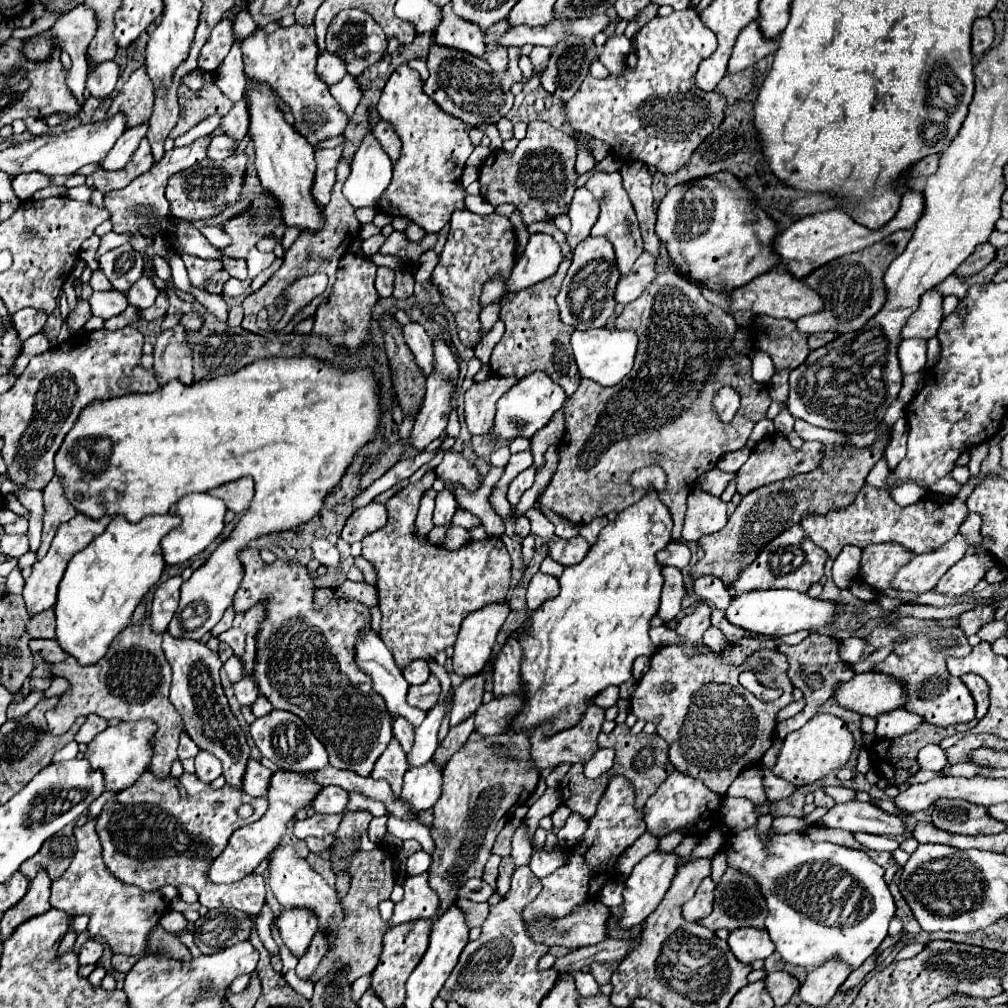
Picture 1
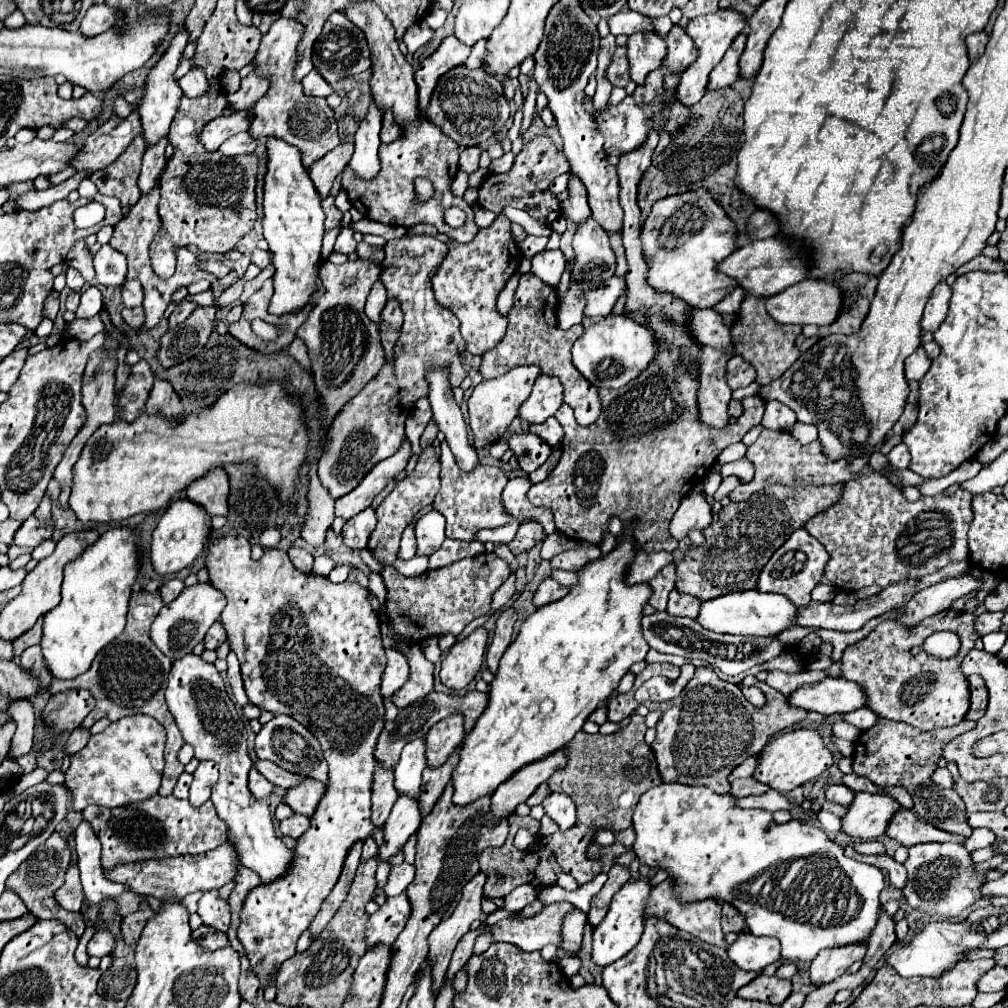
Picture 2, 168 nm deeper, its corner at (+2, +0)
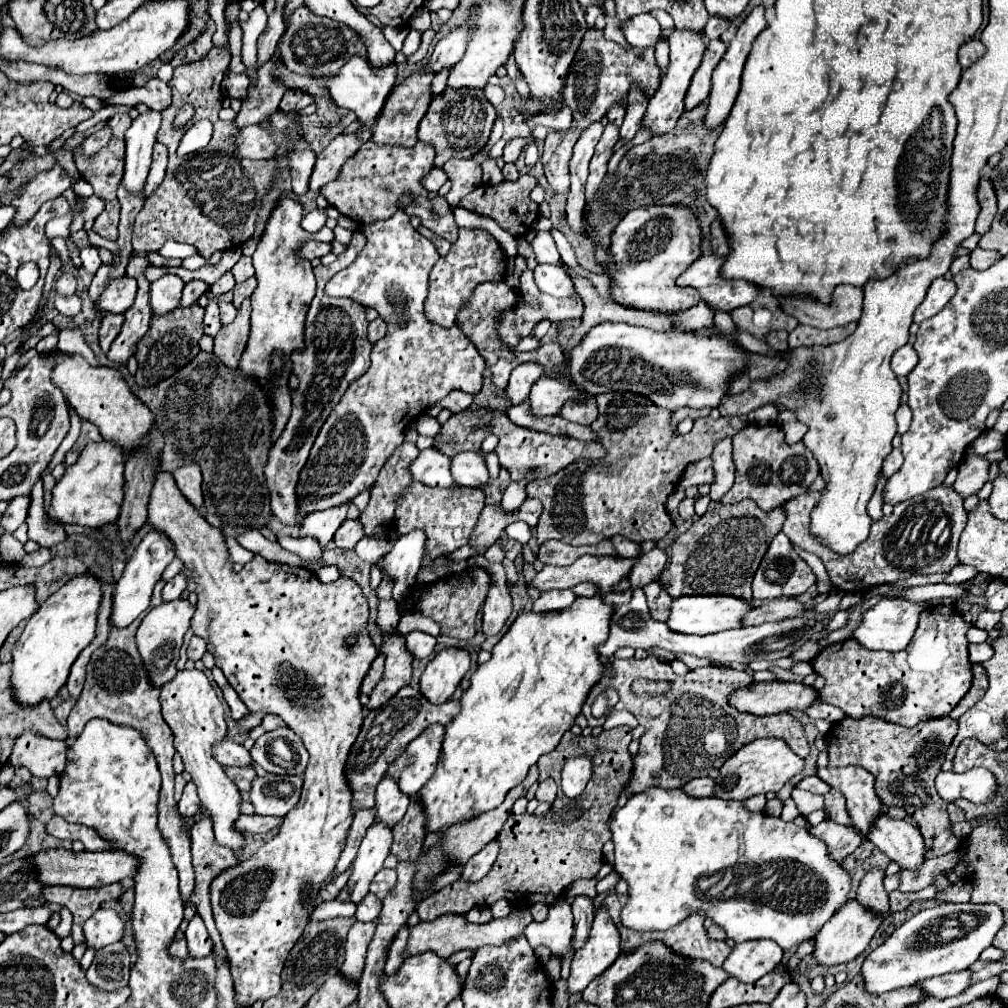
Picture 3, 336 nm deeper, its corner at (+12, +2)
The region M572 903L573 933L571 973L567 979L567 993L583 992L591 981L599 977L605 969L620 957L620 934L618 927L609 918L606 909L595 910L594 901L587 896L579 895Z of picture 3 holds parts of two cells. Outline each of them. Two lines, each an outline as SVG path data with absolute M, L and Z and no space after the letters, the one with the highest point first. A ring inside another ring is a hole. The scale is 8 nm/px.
M579 895L574 898L572 903L573 933L572 933L572 952L581 949L589 938L594 916L596 915L594 901L587 896Z
M599 908L594 916L587 942L574 952L570 961L567 993L583 992L591 981L620 957L620 934L606 909Z

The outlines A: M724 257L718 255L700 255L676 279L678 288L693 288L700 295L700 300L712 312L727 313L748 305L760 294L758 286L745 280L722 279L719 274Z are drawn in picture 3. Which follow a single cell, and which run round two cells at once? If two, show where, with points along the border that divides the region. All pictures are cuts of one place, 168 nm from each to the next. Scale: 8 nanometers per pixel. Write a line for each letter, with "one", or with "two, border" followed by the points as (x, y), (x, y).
A: one

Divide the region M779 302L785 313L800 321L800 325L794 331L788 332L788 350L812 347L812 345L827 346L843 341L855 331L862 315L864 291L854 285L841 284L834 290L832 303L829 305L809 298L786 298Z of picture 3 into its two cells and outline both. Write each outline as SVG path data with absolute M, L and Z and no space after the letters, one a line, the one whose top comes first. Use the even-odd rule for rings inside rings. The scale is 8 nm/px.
M841 284L834 290L829 305L809 298L786 298L779 302L782 310L796 317L800 325L830 330L851 322L858 323L862 315L864 291L854 285Z
M856 322L830 330L821 330L809 325L798 325L794 331L788 332L788 350L812 347L812 345L833 345L849 337L855 328L857 328Z

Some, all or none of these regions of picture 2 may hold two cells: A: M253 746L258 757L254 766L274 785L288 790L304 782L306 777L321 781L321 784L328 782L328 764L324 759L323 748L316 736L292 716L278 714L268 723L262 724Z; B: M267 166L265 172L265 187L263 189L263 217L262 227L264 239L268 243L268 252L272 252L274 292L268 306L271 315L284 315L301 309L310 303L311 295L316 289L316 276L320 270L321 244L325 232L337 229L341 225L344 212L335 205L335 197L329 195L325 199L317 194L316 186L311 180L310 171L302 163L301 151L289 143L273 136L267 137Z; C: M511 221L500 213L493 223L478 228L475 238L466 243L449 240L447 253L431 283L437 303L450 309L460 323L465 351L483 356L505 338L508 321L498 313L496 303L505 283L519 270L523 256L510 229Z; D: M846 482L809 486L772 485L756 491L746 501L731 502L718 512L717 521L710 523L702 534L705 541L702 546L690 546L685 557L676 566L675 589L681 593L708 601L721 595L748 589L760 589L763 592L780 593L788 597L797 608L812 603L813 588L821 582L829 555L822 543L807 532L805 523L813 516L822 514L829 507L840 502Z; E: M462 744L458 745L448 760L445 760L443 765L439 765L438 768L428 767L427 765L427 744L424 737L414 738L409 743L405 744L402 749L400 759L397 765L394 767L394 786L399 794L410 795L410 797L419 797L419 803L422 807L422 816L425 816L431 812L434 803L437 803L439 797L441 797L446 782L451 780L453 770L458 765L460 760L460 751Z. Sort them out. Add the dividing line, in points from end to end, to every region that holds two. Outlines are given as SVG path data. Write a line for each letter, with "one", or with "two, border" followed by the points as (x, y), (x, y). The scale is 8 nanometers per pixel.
A: two, border (258, 760), (266, 759), (282, 768), (307, 776)
B: two, border (322, 199), (320, 206), (325, 216), (323, 228), (326, 231)
C: one
D: two, border (803, 527), (797, 528), (772, 553), (758, 573), (756, 587)
E: two, border (427, 767), (421, 774), (419, 796)

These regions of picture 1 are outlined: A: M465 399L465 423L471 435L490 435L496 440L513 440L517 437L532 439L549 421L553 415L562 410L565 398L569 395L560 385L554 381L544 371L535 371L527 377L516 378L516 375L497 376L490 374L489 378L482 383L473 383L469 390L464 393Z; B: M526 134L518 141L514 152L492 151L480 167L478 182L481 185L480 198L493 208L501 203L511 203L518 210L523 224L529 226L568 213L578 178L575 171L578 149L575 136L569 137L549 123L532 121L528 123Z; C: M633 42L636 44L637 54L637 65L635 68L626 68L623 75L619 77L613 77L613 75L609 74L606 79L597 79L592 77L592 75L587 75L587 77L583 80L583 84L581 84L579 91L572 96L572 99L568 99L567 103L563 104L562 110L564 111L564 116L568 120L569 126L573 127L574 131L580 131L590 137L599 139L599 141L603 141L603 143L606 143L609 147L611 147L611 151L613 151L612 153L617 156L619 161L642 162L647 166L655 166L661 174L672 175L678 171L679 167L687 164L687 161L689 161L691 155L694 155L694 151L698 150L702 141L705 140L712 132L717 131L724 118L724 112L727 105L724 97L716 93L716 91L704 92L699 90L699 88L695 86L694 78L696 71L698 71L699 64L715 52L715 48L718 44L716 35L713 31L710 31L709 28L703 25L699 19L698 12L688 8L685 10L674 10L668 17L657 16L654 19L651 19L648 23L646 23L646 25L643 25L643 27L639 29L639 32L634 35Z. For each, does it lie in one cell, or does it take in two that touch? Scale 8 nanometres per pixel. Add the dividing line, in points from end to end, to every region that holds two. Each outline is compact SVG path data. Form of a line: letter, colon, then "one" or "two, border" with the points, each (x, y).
A: two, border (519, 378), (495, 403), (493, 426), (489, 432), (490, 434)
B: one
C: one

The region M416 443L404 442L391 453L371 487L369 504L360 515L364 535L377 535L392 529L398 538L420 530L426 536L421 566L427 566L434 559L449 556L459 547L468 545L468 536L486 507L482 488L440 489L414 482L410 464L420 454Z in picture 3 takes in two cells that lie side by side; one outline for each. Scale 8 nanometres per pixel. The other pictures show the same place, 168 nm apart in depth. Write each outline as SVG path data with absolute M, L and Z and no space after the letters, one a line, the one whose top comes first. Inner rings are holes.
M404 442L401 443L401 445L395 449L395 452L391 453L391 456L385 461L383 468L376 478L376 482L373 484L373 487L371 487L371 499L369 499L369 504L366 506L366 509L362 511L362 515L360 515L364 535L377 535L378 533L383 533L391 529L397 495L406 489L411 482L414 482L409 467L420 454L419 452L420 450L416 447L416 443Z
M411 482L397 495L391 529L398 538L414 530L423 532L426 540L421 566L427 566L434 559L449 556L459 547L468 545L468 536L471 536L480 513L486 507L485 496L482 488L460 486L460 488L440 489Z

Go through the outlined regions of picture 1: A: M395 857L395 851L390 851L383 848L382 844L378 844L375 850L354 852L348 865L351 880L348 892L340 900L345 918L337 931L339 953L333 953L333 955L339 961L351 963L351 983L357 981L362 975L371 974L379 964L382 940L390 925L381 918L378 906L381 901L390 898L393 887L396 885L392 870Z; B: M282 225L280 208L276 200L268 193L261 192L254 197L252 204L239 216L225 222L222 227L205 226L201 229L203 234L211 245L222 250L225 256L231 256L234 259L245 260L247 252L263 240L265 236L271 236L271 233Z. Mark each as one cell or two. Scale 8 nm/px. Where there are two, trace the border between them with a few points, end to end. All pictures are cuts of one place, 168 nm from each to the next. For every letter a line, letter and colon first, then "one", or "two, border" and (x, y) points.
A: one
B: two, border (221, 227), (232, 242), (221, 249)

